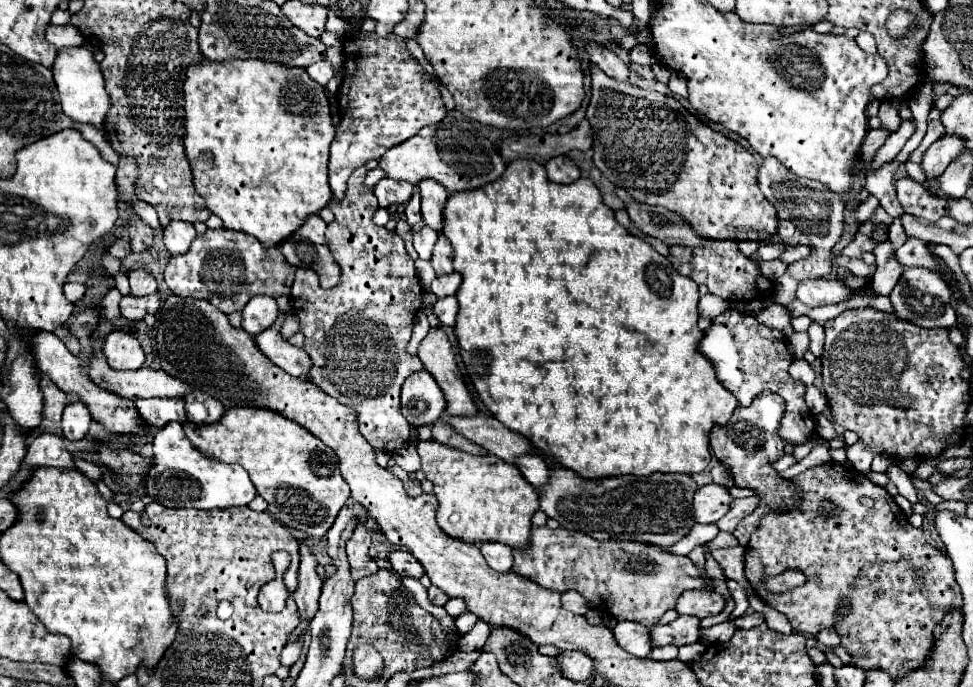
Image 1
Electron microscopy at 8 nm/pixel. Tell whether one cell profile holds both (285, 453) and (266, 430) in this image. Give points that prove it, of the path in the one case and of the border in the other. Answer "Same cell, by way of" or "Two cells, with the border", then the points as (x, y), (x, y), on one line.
Same cell, by way of (273, 445)

